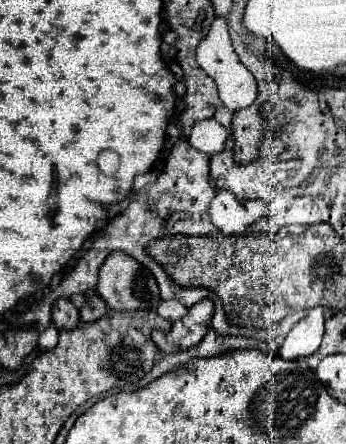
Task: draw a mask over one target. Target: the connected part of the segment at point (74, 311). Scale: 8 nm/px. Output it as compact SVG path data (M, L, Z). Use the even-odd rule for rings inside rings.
M58 298L52 306L52 320L58 330L74 328L80 322L80 314L78 314L78 308L70 300Z

